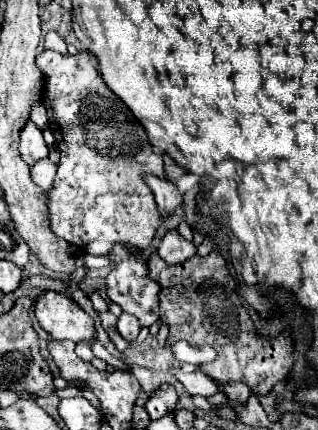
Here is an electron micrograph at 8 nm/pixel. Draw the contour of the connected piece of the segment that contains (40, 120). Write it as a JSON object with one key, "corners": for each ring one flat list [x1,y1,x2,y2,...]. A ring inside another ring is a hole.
{"corners":[[33,104,33,108,29,110,29,118,31,118,41,130,45,130,45,128,49,126,47,112,45,112,45,106,43,106,43,104]]}

